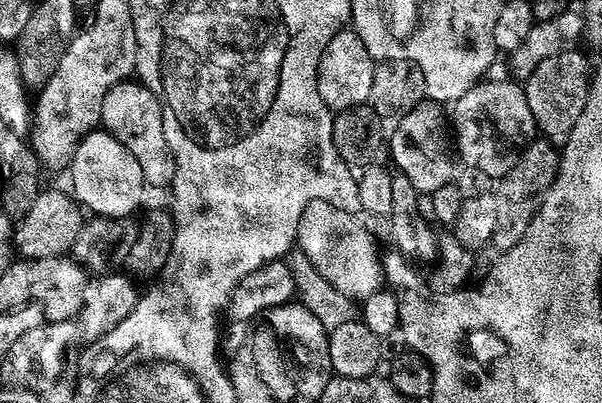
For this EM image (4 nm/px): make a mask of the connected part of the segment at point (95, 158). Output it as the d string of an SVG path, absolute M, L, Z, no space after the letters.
M95 131L78 145L68 176L74 184L72 193L91 214L100 217L128 217L137 214L142 192L148 189L136 155L128 151L111 133Z

